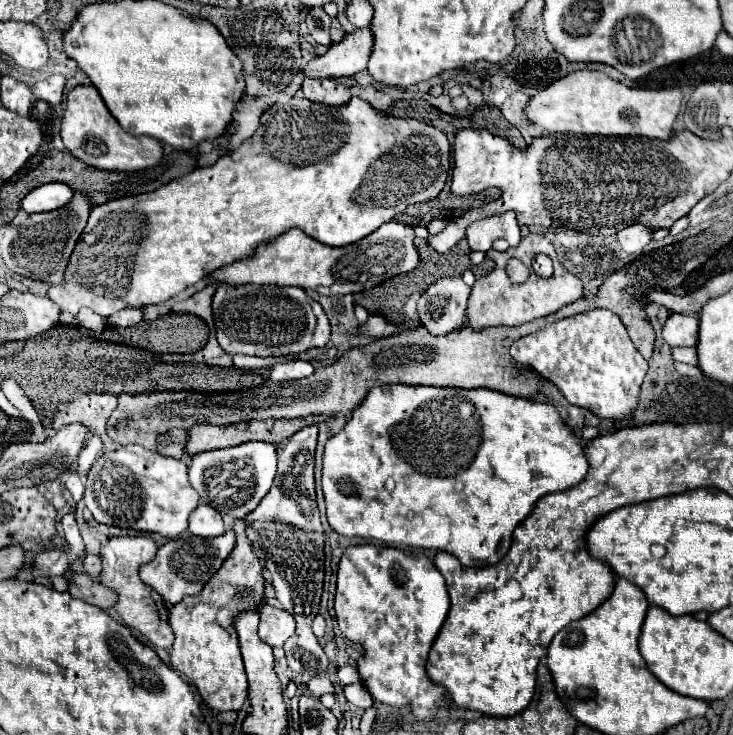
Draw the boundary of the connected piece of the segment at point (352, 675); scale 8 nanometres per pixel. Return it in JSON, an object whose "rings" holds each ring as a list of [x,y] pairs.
{"rings":[[[345,665],[337,670],[337,677],[344,685],[361,681],[358,671],[351,665]]]}

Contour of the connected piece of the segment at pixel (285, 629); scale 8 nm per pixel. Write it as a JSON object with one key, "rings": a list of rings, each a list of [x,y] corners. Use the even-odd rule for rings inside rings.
{"rings":[[[263,606],[259,616],[261,616],[259,636],[269,646],[273,646],[273,648],[283,646],[287,642],[287,638],[291,638],[295,634],[295,620],[285,610]]]}

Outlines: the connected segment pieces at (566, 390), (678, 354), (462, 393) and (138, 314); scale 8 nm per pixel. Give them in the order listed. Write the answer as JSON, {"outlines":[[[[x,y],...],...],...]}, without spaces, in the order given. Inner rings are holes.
{"outlines":[[[[601,308],[579,312],[515,340],[511,356],[555,384],[569,404],[611,420],[623,420],[633,412],[647,374],[647,360],[633,346],[619,316]]],[[[673,348],[673,358],[677,362],[685,362],[685,364],[697,364],[697,352],[695,348]]],[[[389,384],[371,388],[363,404],[353,410],[351,420],[343,430],[331,436],[323,450],[323,496],[327,504],[327,522],[341,536],[373,538],[387,544],[405,544],[413,548],[435,548],[453,554],[461,564],[473,566],[475,562],[497,564],[511,546],[511,534],[515,526],[533,510],[537,500],[545,494],[567,490],[577,486],[589,470],[589,460],[581,440],[565,426],[557,408],[547,402],[535,402],[529,398],[517,398],[501,394],[489,388],[461,390],[461,388],[435,388],[435,386],[405,386]]],[[[125,308],[125,310],[121,310],[121,312],[113,314],[113,316],[109,316],[107,322],[109,322],[109,326],[121,326],[121,328],[127,328],[127,326],[139,324],[141,318],[143,318],[141,308]]]]}

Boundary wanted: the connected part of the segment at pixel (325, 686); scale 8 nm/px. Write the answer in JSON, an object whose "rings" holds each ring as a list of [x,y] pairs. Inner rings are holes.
{"rings":[[[324,675],[315,676],[307,683],[308,690],[317,698],[323,694],[334,693],[334,687]]]}

